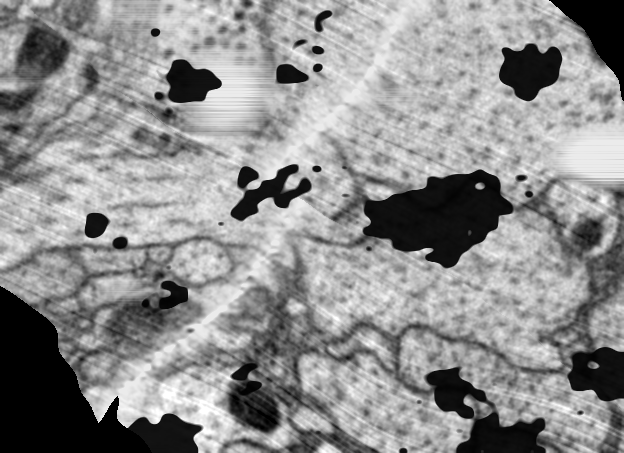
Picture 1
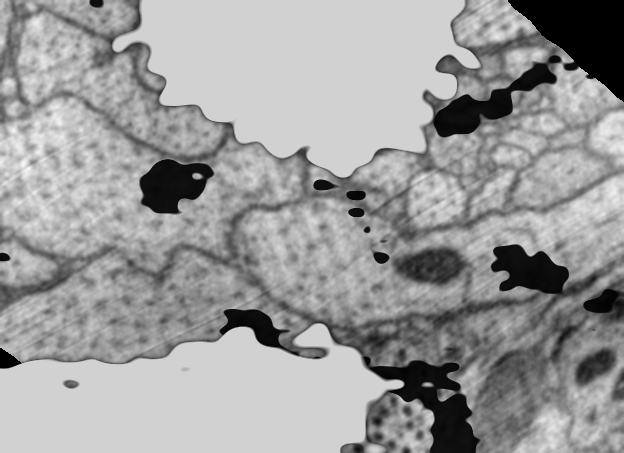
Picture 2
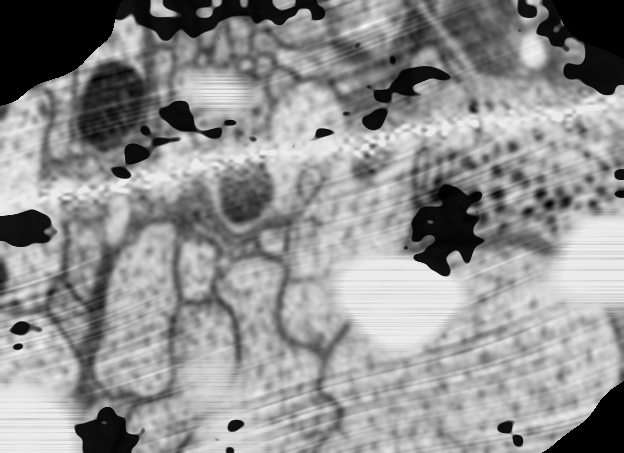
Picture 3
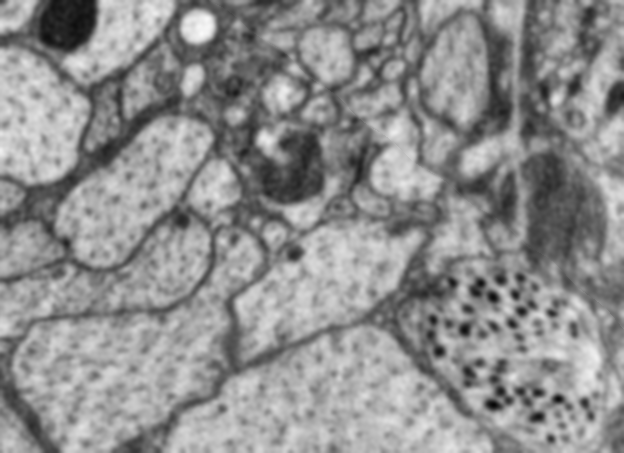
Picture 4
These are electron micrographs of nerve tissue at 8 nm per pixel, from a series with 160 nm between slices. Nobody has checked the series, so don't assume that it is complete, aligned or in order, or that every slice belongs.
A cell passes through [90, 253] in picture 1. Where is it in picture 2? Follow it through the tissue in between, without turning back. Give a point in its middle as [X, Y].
[493, 195]

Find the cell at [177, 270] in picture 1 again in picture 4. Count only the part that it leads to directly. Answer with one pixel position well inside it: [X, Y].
[408, 173]

